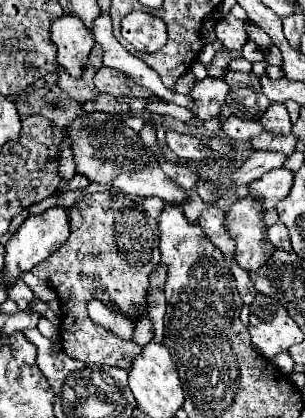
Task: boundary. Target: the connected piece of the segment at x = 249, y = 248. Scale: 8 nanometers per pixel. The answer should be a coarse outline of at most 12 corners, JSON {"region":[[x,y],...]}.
{"region":[[252,197],[236,201],[226,219],[234,259],[258,271],[274,253],[264,209]]}

